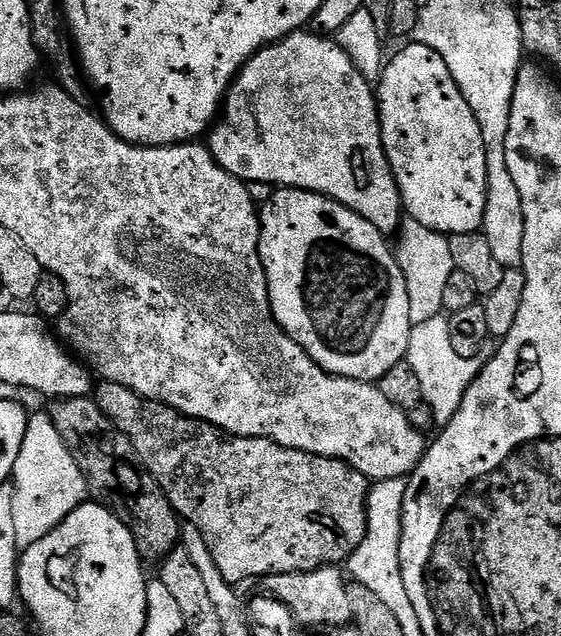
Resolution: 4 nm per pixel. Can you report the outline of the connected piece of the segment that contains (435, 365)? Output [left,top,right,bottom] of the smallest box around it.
[406,316,484,427]

